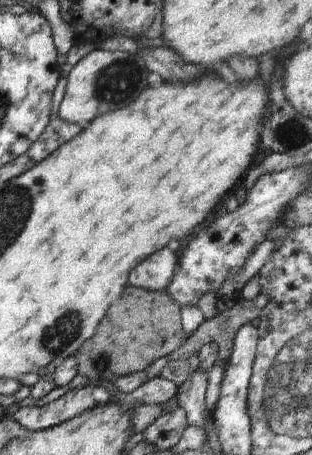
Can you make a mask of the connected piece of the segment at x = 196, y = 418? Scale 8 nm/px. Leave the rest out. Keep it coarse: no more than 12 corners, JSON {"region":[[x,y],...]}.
{"region":[[208,371],[177,388],[188,424],[204,429]]}

